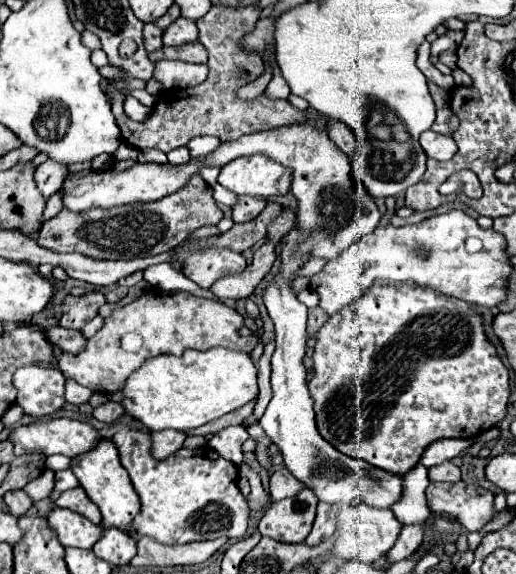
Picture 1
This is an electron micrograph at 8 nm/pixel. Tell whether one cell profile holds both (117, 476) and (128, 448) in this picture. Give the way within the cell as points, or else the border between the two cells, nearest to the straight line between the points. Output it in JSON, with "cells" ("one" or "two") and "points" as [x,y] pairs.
{"cells":"two","points":[[111,436],[111,441],[119,452],[121,465],[127,470],[131,483],[140,499],[140,513],[133,519],[129,533]]}

